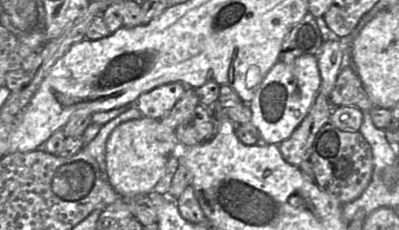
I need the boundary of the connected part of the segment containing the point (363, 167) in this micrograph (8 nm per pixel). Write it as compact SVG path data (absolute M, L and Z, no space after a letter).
M327 123L315 136L309 161L313 165L319 188L342 204L359 198L372 179L374 167L372 149L359 130L340 130Z

